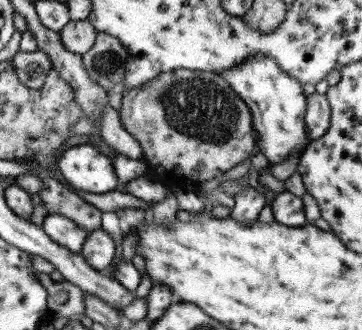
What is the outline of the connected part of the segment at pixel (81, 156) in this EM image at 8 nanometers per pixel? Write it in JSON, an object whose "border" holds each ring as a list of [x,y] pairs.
{"border":[[[77,144],[63,150],[56,167],[72,189],[102,194],[118,187],[111,159],[91,144]]]}

